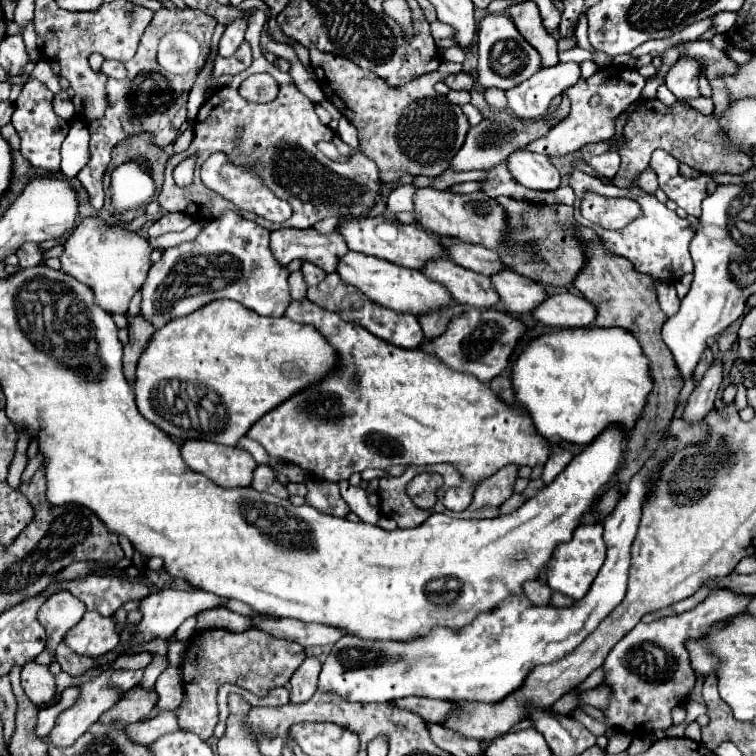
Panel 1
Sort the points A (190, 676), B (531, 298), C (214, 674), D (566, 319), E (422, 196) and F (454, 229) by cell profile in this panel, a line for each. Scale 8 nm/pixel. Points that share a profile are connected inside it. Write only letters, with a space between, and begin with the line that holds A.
A C
B
D
E F

